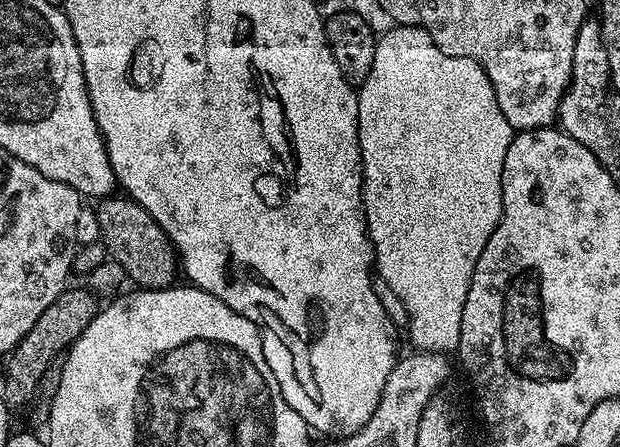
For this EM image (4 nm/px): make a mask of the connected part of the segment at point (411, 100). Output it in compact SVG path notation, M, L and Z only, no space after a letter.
M394 25L386 34L378 37L372 71L368 71L368 79L361 82L357 94L358 142L362 152L362 209L366 213L366 229L370 233L370 242L374 248L377 276L382 277L384 283L388 283L388 287L396 291L400 303L404 303L410 316L408 332L415 350L427 353L457 350L464 299L472 283L472 271L476 271L480 251L484 251L492 231L496 231L498 220L502 218L504 155L508 155L508 147L514 142L516 131L510 126L508 119L504 119L504 111L500 111L500 103L496 103L496 91L482 64L470 57L449 57L445 51L434 46L428 31L419 29L417 25Z

